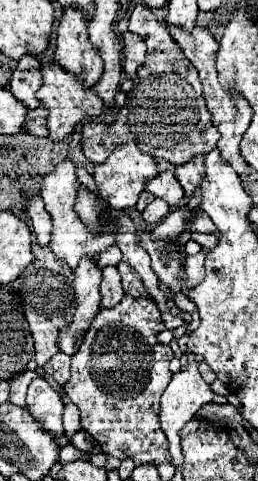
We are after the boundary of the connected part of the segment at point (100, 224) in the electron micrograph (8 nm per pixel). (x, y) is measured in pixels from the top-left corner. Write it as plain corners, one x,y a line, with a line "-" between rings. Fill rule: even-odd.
86,185
78,187
74,211
94,237
100,237
100,235
112,235
114,237
114,235
118,235
118,225
114,223
114,211
108,207
106,201
102,201

